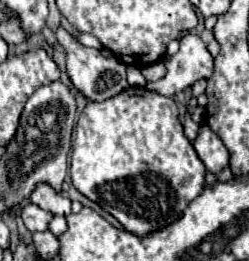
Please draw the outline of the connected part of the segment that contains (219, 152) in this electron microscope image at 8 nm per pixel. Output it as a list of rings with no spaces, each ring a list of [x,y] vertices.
[[[206,123],[200,125],[200,135],[198,139],[194,141],[194,149],[198,153],[198,157],[204,161],[206,169],[214,175],[218,175],[226,165],[228,165],[228,159],[230,159],[230,153],[228,149],[224,147],[224,143],[218,139],[218,135],[214,135]]]

